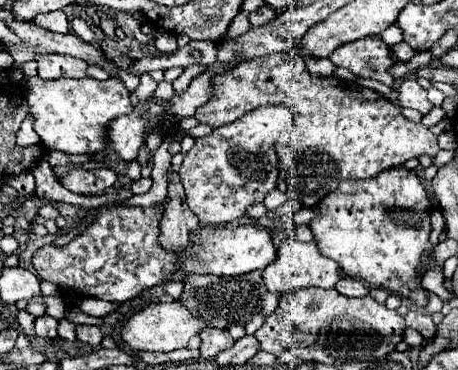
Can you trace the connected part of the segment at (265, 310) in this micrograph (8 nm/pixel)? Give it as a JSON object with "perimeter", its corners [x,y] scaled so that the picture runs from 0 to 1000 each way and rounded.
{"perimeter":[[[581,789],[576,797],[576,805],[572,811],[574,832],[570,838],[570,846],[585,857],[607,827],[607,811],[611,805],[611,795],[594,792],[594,789]]]}

